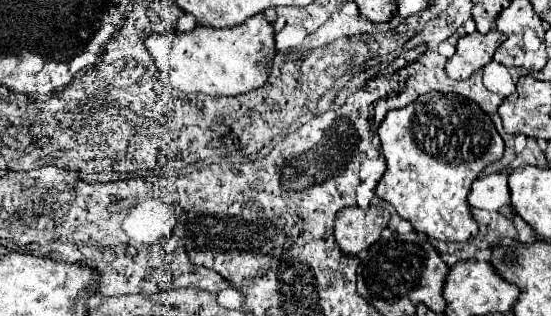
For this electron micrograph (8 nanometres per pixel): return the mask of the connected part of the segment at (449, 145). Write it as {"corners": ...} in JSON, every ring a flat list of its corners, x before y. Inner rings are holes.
{"corners":[[432,91,432,93,422,95,420,99,416,99,416,101,410,103,408,107,390,111,390,113,384,117,384,121,382,121,380,129,378,129,378,137,380,137,380,145,382,145,382,155,384,155,384,159,386,159,386,173,384,173,384,177,380,179,378,187,374,189,376,197,388,201,388,203,396,209,396,213,398,213,402,219,406,219,406,221,414,227,414,231,422,231,422,233,426,233,428,237,434,237,434,239,440,239,440,241,468,241,468,239,476,237,478,225,476,225,476,221,474,221,472,215,470,215,470,207,468,207,466,195,468,195,468,191,470,191,472,181,484,171,484,167,490,165,492,161,498,161,498,159,502,157,502,153,504,153,504,141,502,141,502,137,498,135,498,131,494,129,490,117,488,117,474,101,470,101,470,99,466,99,466,97,458,97,458,95,454,95,454,93,436,93,436,91]]}

